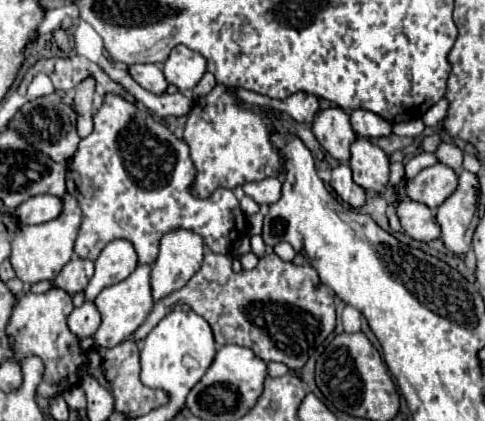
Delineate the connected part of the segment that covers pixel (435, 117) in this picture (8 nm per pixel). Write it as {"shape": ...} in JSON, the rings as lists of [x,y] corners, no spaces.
{"shape":[[[442,97],[438,103],[434,103],[434,105],[432,105],[424,115],[422,115],[424,125],[428,125],[428,127],[438,125],[438,123],[446,117],[446,109],[448,109],[448,99]]]}

